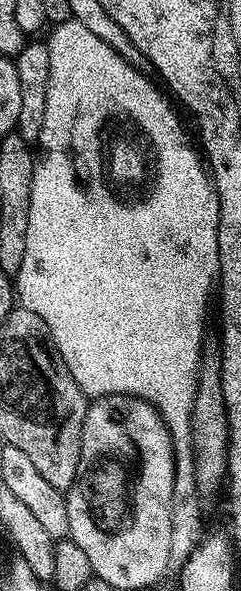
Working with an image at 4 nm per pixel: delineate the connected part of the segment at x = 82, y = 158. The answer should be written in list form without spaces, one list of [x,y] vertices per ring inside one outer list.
[[[68,19],[63,24],[53,25],[49,32],[50,37],[45,41],[48,46],[48,102],[44,106],[42,133],[37,138],[37,143],[42,144],[42,153],[40,151],[37,153],[34,162],[28,206],[28,239],[24,241],[24,262],[20,262],[20,270],[16,277],[16,300],[21,307],[32,310],[32,314],[40,314],[40,318],[44,318],[60,358],[64,358],[72,378],[76,378],[76,386],[80,386],[80,390],[87,398],[138,396],[158,409],[160,418],[166,423],[166,429],[170,431],[175,454],[172,486],[172,550],[168,550],[168,562],[170,572],[178,574],[181,573],[192,550],[204,535],[201,520],[203,497],[196,486],[190,408],[198,393],[198,367],[203,357],[202,345],[208,336],[206,311],[210,308],[210,291],[213,288],[215,291],[216,281],[220,276],[218,191],[214,188],[214,181],[195,141],[194,144],[190,141],[190,136],[186,133],[181,118],[178,117],[179,109],[171,103],[167,93],[153,79],[150,81],[145,76],[147,74],[145,71],[132,67],[123,56],[118,55],[115,48],[108,46],[108,42],[96,38],[96,34],[92,34],[92,30],[88,30],[88,26],[84,26],[79,20]]]

